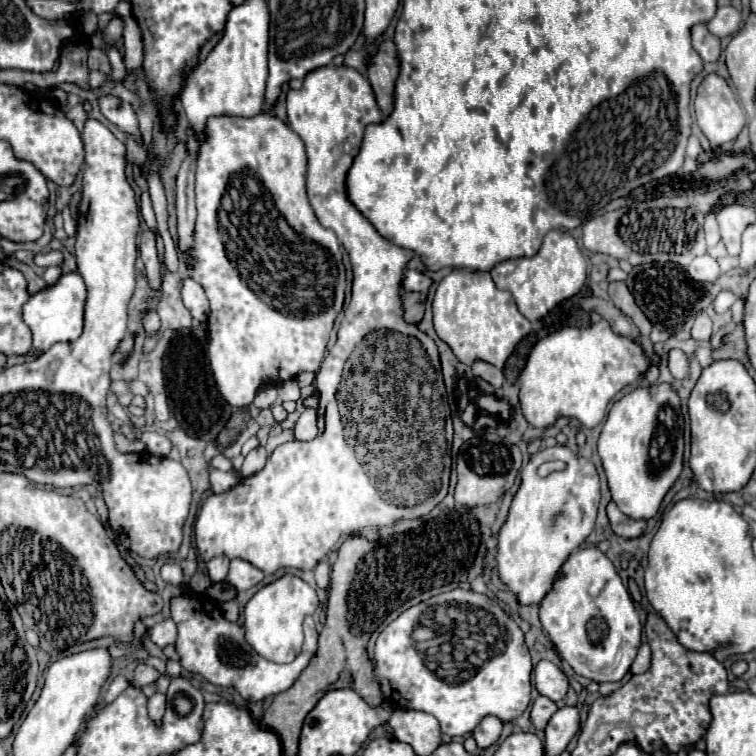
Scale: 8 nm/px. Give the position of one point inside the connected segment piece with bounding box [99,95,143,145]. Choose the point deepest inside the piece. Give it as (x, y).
(121, 114)

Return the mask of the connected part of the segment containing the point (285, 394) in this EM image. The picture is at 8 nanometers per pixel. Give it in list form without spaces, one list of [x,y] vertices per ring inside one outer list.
[[[295,379],[279,383],[279,385],[275,385],[275,389],[277,389],[281,401],[299,401],[299,397],[301,397],[301,389]]]

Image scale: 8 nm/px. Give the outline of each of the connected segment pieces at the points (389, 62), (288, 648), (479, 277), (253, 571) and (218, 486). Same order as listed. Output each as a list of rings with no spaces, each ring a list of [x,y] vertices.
[[[385,41],[381,43],[379,51],[375,53],[369,65],[369,83],[373,87],[377,105],[385,119],[393,111],[393,93],[395,93],[397,75],[399,75],[397,47],[393,41]]]
[[[283,575],[275,583],[259,589],[243,609],[243,629],[245,641],[261,657],[275,663],[291,663],[303,645],[303,621],[307,615],[313,615],[319,599],[315,589],[311,589],[297,575]]]
[[[455,269],[439,281],[433,297],[433,325],[461,363],[471,367],[481,359],[499,369],[503,369],[517,343],[533,329],[531,321],[519,313],[509,291],[497,289],[487,271],[471,269]]]
[[[233,559],[231,567],[229,567],[227,581],[237,591],[247,591],[247,589],[255,587],[263,577],[265,577],[265,573],[261,569],[257,569],[255,565],[251,565],[249,561],[245,561],[245,559]]]
[[[213,469],[211,471],[211,489],[213,489],[213,493],[225,493],[235,483],[237,483],[237,479],[235,479],[233,473],[223,473],[219,469]]]

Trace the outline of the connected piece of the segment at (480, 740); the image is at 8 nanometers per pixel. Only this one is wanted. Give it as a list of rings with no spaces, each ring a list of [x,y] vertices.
[[[485,717],[485,719],[475,727],[473,739],[477,741],[477,747],[479,747],[481,753],[499,739],[501,727],[503,727],[503,723],[501,723],[499,719],[493,719],[493,717]]]

